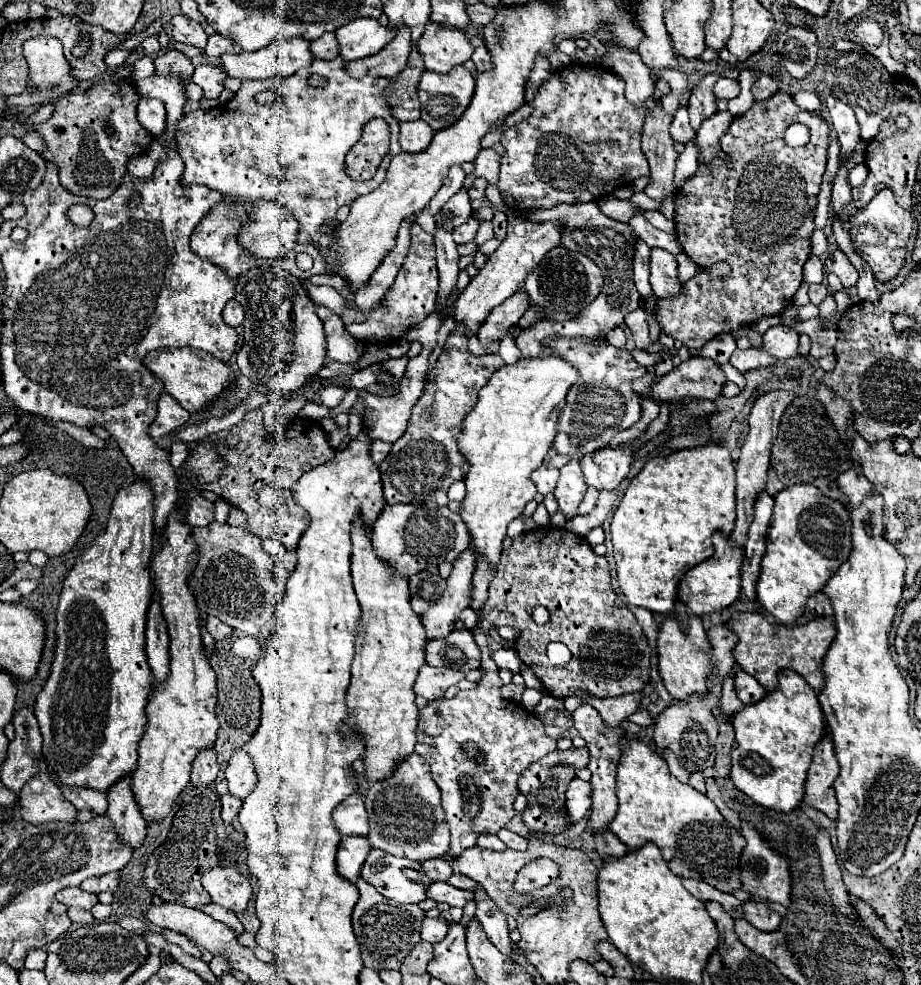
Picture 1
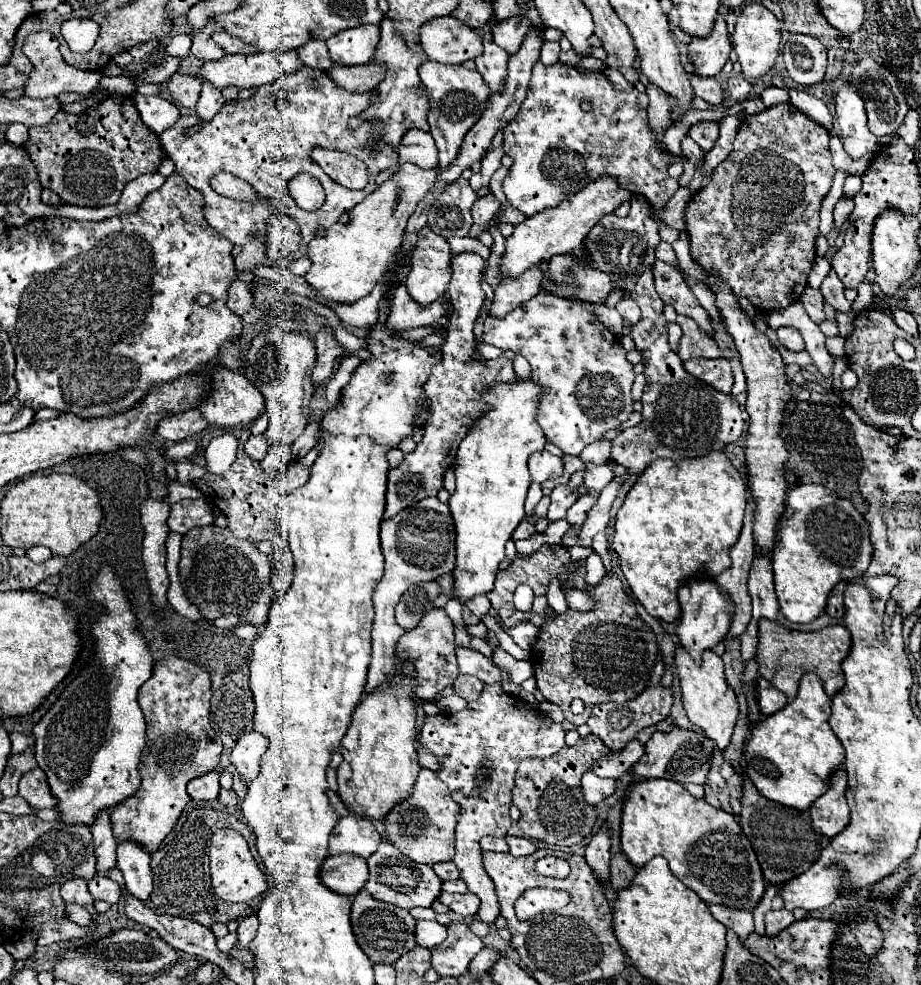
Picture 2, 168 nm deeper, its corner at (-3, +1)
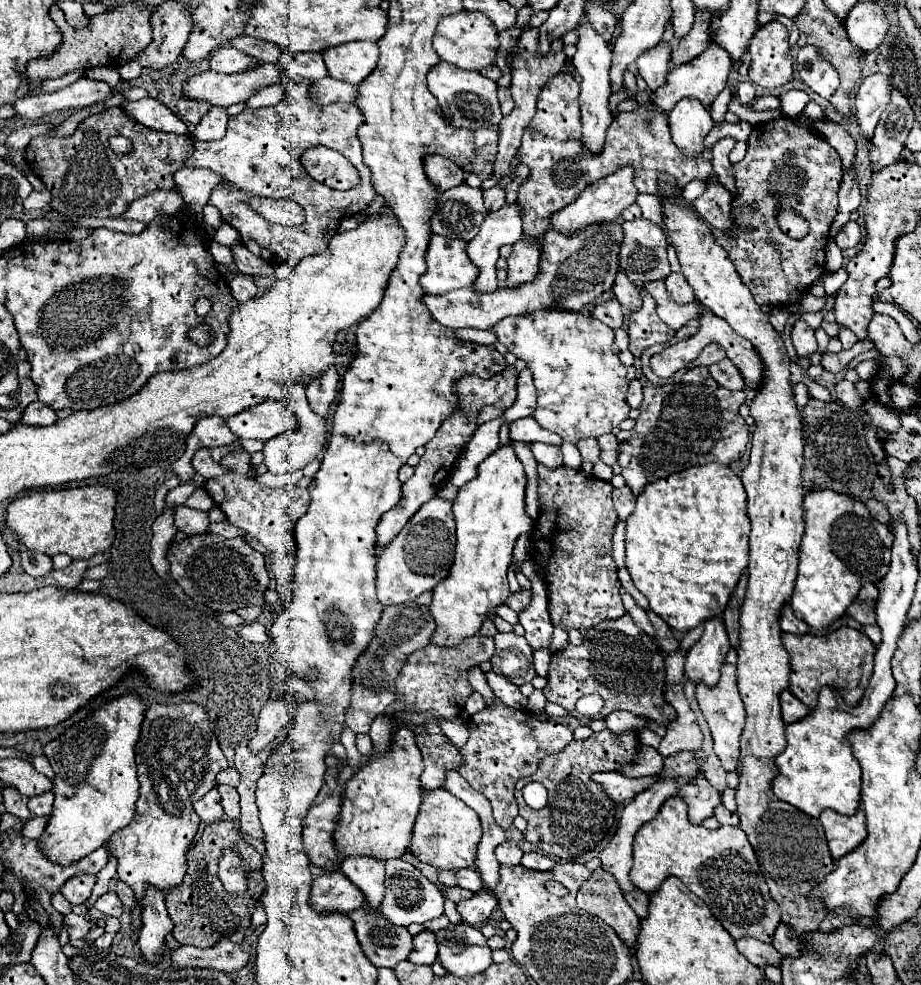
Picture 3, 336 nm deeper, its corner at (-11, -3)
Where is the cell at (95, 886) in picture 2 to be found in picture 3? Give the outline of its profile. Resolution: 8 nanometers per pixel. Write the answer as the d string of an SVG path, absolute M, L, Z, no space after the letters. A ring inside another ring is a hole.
M105 893L103 897L99 897L95 901L95 909L109 917L121 917L121 913L123 913L123 905L115 893Z

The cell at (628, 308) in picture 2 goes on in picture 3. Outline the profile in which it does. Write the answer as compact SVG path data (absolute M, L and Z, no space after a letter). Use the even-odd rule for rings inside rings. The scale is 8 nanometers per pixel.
M617 273L617 279L613 283L613 293L617 297L617 301L629 309L629 311L639 311L641 309L641 297L639 297L639 287L633 285L627 275Z

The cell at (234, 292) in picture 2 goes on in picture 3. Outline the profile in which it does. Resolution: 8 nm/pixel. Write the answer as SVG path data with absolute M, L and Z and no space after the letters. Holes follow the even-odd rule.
M239 273L235 275L231 281L229 281L229 287L231 287L231 295L239 301L239 303L245 303L249 299L253 299L257 295L257 287L253 283L253 277L247 275L247 273Z

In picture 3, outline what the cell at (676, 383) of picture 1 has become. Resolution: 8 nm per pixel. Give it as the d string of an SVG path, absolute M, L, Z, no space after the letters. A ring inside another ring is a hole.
M723 359L721 363L709 365L709 373L725 389L731 389L731 391L745 389L745 381L741 379L741 371L737 371L737 365L731 359Z

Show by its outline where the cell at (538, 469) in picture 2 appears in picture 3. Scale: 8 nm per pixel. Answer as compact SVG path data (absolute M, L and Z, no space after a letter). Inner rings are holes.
M531 443L531 451L533 451L535 459L539 463L543 463L545 467L561 467L563 465L561 449L557 445L551 445L551 443Z

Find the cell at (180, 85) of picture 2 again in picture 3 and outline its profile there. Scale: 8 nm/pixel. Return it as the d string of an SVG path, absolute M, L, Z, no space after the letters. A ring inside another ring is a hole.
M185 97L179 101L179 115L183 117L183 121L193 123L193 125L197 125L209 109L211 109L211 105L205 103L205 101L199 103L199 101L191 101L191 99L185 99Z

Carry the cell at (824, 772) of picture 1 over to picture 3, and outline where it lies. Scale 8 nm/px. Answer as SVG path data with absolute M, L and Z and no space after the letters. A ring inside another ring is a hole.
M825 809L819 819L825 829L827 845L833 861L841 859L841 855L847 855L849 851L853 851L865 841L867 827L865 827L865 815L861 809L853 817L837 815L835 811Z

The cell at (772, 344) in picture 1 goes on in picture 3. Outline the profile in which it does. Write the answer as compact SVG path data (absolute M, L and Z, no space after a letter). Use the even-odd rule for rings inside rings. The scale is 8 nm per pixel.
M797 319L795 325L793 325L793 331L791 331L791 341L795 345L795 351L799 357L807 357L807 355L813 355L817 351L817 341L815 341L815 329Z

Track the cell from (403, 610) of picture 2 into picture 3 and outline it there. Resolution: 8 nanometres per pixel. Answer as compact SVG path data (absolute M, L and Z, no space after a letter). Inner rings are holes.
M403 603L397 607L385 607L383 615L373 631L373 639L367 649L361 653L353 667L353 689L351 689L351 705L345 713L345 723L355 733L367 733L373 719L385 711L387 705L395 701L397 689L395 679L401 673L401 663L405 659L425 647L435 631L435 621L429 613L429 607L421 607L417 603Z

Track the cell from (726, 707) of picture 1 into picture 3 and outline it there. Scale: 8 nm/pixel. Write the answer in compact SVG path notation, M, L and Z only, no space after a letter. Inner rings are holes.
M785 605L783 613L781 613L781 629L783 631L789 631L793 635L803 635L803 633L809 633L809 625L801 619L797 619L797 615L793 613L793 609L789 605Z

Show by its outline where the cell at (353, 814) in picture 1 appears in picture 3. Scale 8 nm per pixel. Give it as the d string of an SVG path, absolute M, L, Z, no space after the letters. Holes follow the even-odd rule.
M349 857L343 861L341 871L365 895L367 907L371 911L379 911L383 899L383 881L385 881L383 863L373 857L353 857L353 859Z

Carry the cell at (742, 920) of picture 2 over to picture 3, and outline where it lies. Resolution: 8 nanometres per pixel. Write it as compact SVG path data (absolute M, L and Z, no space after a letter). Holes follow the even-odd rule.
M739 939L737 941L737 949L757 967L765 967L765 965L775 965L781 967L781 955L775 951L773 945L761 943L757 939Z

